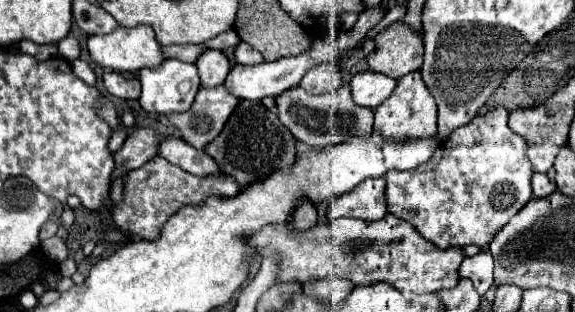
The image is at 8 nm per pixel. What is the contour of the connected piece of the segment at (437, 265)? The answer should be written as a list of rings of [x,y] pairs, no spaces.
[[[385,214],[379,222],[365,222],[353,218],[341,218],[325,226],[315,226],[309,232],[295,232],[293,224],[269,226],[249,238],[249,244],[257,246],[261,256],[279,254],[281,270],[279,282],[307,282],[311,278],[325,278],[329,274],[351,278],[355,284],[389,282],[403,296],[439,292],[453,288],[459,282],[459,266],[465,258],[463,248],[441,250],[429,244],[409,222]]]

